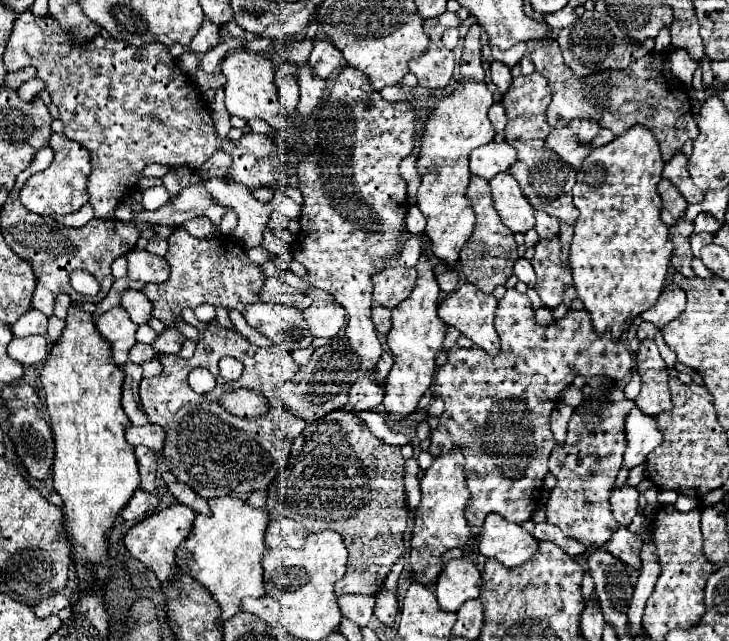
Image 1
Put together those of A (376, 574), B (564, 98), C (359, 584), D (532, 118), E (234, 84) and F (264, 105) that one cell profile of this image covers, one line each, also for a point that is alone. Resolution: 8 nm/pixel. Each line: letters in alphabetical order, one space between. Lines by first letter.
A C
B
D
E F

